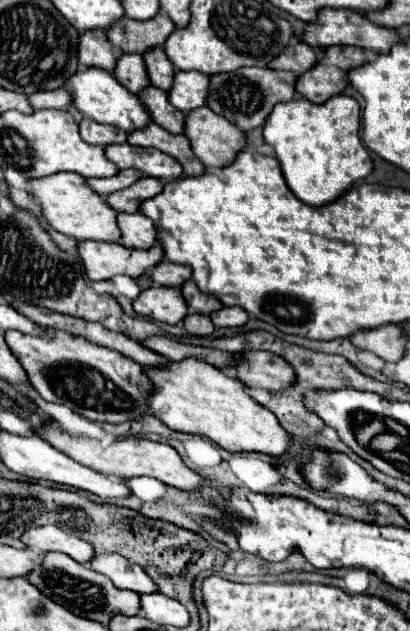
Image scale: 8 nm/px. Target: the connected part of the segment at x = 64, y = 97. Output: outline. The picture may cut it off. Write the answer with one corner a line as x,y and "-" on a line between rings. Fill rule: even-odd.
54,89
54,91
40,91
28,95
28,101
34,109
64,109
70,105
70,95
66,89

